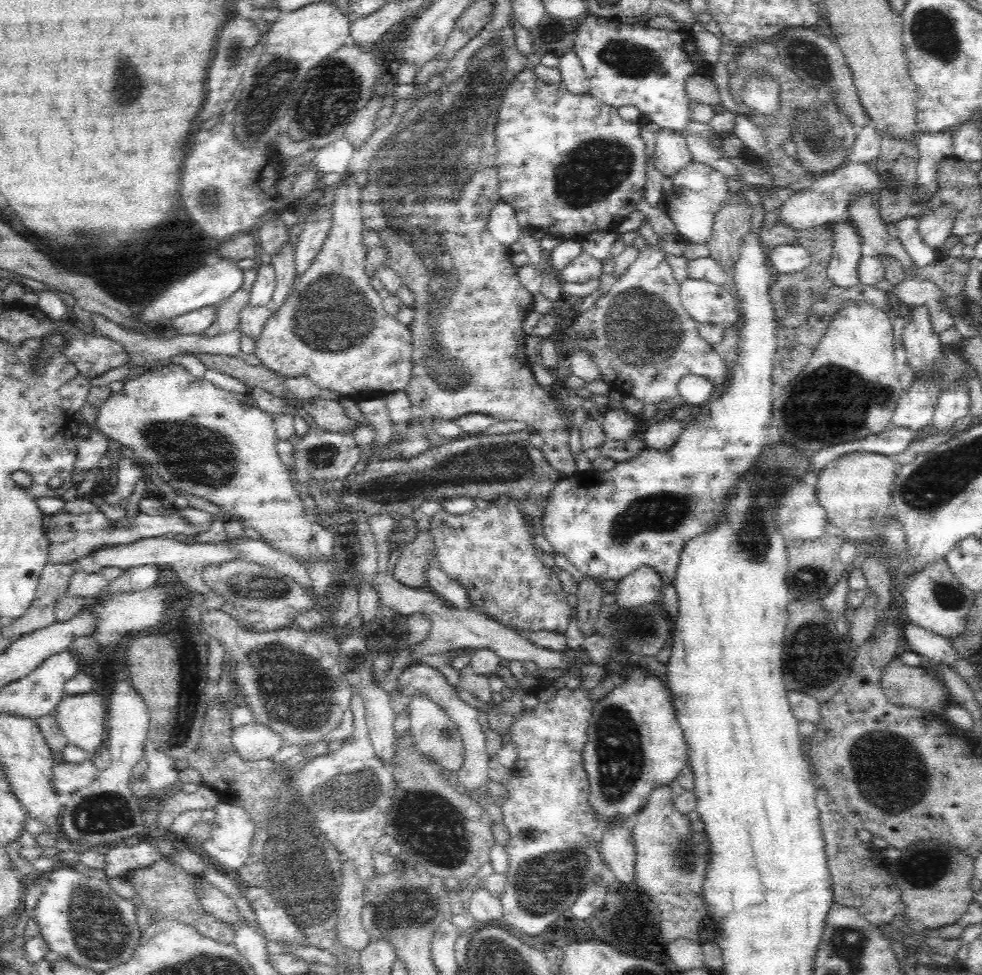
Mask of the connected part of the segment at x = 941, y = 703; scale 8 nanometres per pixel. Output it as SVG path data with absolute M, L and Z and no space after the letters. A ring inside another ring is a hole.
M900 660L888 663L881 686L894 707L938 713L949 703L946 687L937 672L922 666L911 667Z

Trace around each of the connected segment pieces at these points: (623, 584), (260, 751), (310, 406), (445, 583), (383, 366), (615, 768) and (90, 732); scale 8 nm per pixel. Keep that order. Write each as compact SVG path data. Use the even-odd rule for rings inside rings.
M641 566L619 580L613 590L618 607L627 609L657 603L662 589L660 573L654 567Z
M258 723L234 729L231 740L233 750L246 761L272 759L285 745L276 732Z
M316 397L303 404L304 412L313 418L315 426L323 431L350 433L353 436L354 420L344 412L344 407L334 399Z
M432 563L427 568L426 588L441 597L449 606L458 610L473 610L464 588L452 580L438 565Z
M346 166L346 170L344 170L344 173L342 174L342 182L335 192L335 200L334 204L332 204L332 228L330 228L330 234L328 234L328 238L326 238L322 250L320 250L318 256L316 256L312 264L310 264L308 270L304 272L304 275L298 277L294 290L288 295L284 304L278 311L273 312L266 321L266 324L262 329L262 334L254 340L254 343L256 343L254 353L256 354L256 357L260 359L260 362L264 367L277 372L283 377L308 377L316 386L318 386L318 388L338 392L340 396L344 396L359 403L363 400L370 400L371 398L374 398L374 396L383 396L386 393L405 390L412 376L413 351L412 334L409 327L386 314L383 307L383 299L378 295L378 292L374 290L372 284L370 284L371 277L366 273L366 250L362 245L362 232L364 229L363 217L361 214L361 189L358 187L356 180L352 177L353 174L349 174L347 170L348 168Z
M643 664L629 672L630 676L619 688L594 704L587 730L588 742L583 751L584 770L590 784L588 804L600 823L605 826L601 832L599 851L615 880L622 884L628 884L635 878L636 851L632 833L635 815L640 813L652 790L673 783L688 765L688 746L676 717L669 688L651 675Z
M98 694L68 695L56 708L55 718L68 745L76 746L92 756L106 743L103 740L105 735L104 714L106 714L104 700Z

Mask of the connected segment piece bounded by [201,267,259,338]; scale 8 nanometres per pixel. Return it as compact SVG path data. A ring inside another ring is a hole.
M252 268L244 271L244 284L232 296L225 298L215 304L216 318L214 322L201 333L207 338L228 334L235 328L239 328L239 312L247 306L250 300L250 293L258 278L259 270Z

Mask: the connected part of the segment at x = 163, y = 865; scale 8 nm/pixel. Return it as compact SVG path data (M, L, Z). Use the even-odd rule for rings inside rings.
M162 858L148 866L148 868L136 868L128 872L126 876L130 879L139 904L146 904L150 912L150 920L174 919L181 923L194 927L202 936L221 942L225 945L232 945L234 938L233 924L226 924L216 920L208 914L200 904L195 891L194 875L182 870L172 859Z

